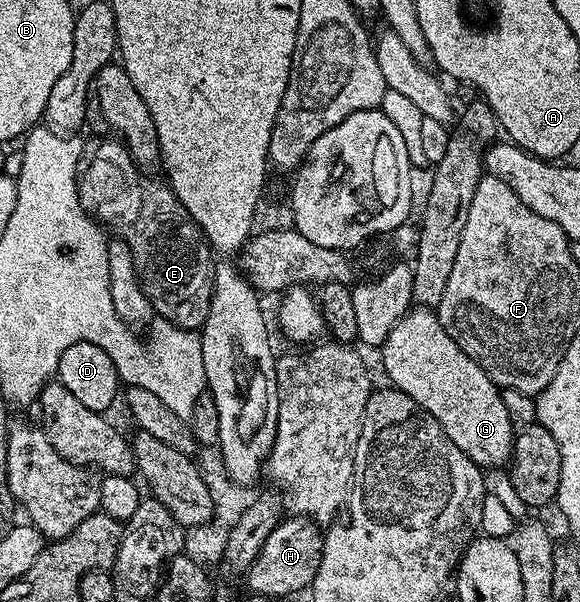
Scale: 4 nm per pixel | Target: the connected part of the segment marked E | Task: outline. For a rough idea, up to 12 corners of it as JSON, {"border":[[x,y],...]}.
{"border":[[166,184],[113,223],[164,321],[202,330],[217,264]]}

